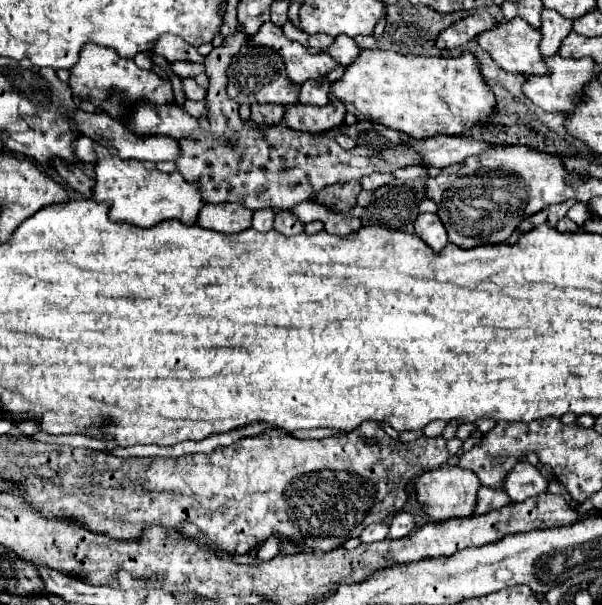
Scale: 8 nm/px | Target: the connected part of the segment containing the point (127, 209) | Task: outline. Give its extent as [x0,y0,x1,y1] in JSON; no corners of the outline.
[95,146,205,228]

